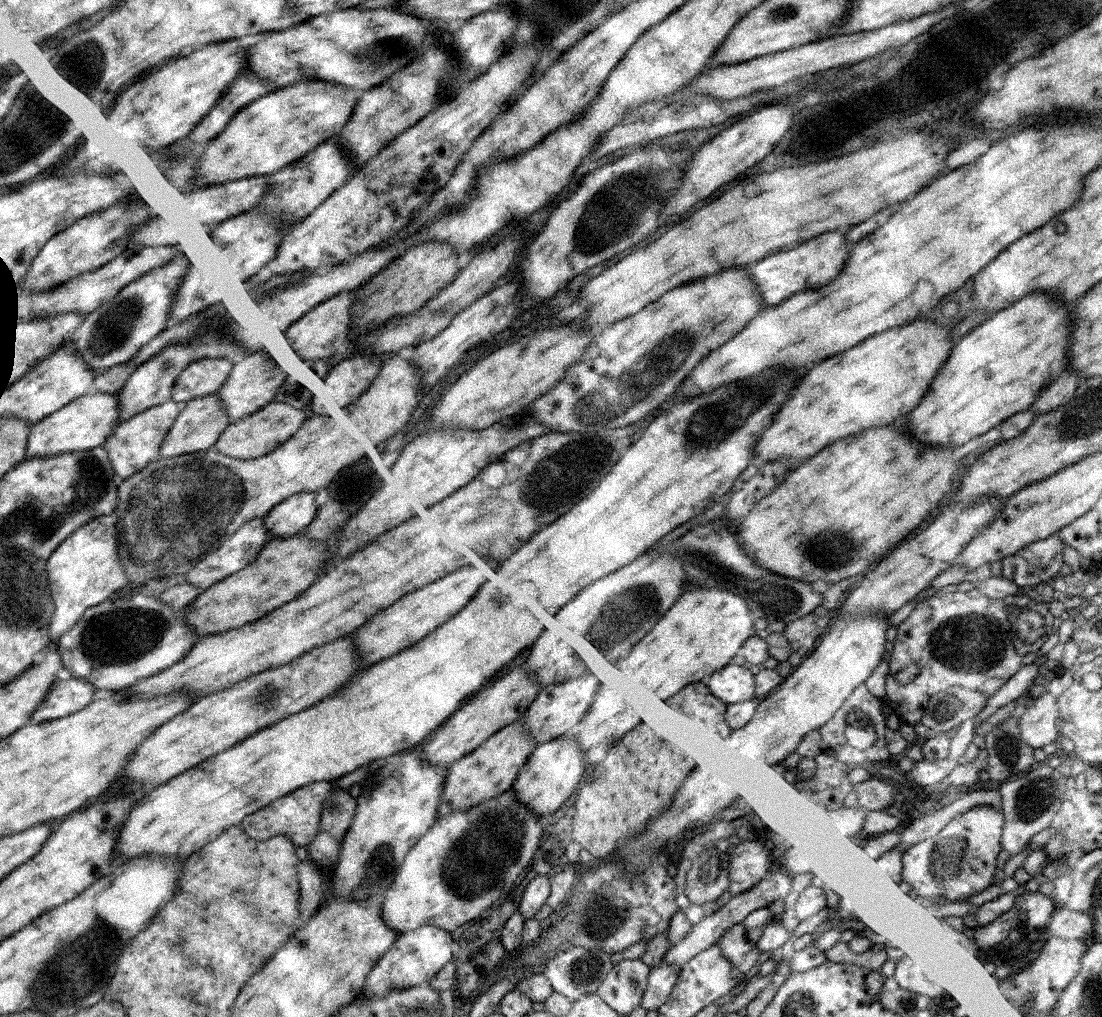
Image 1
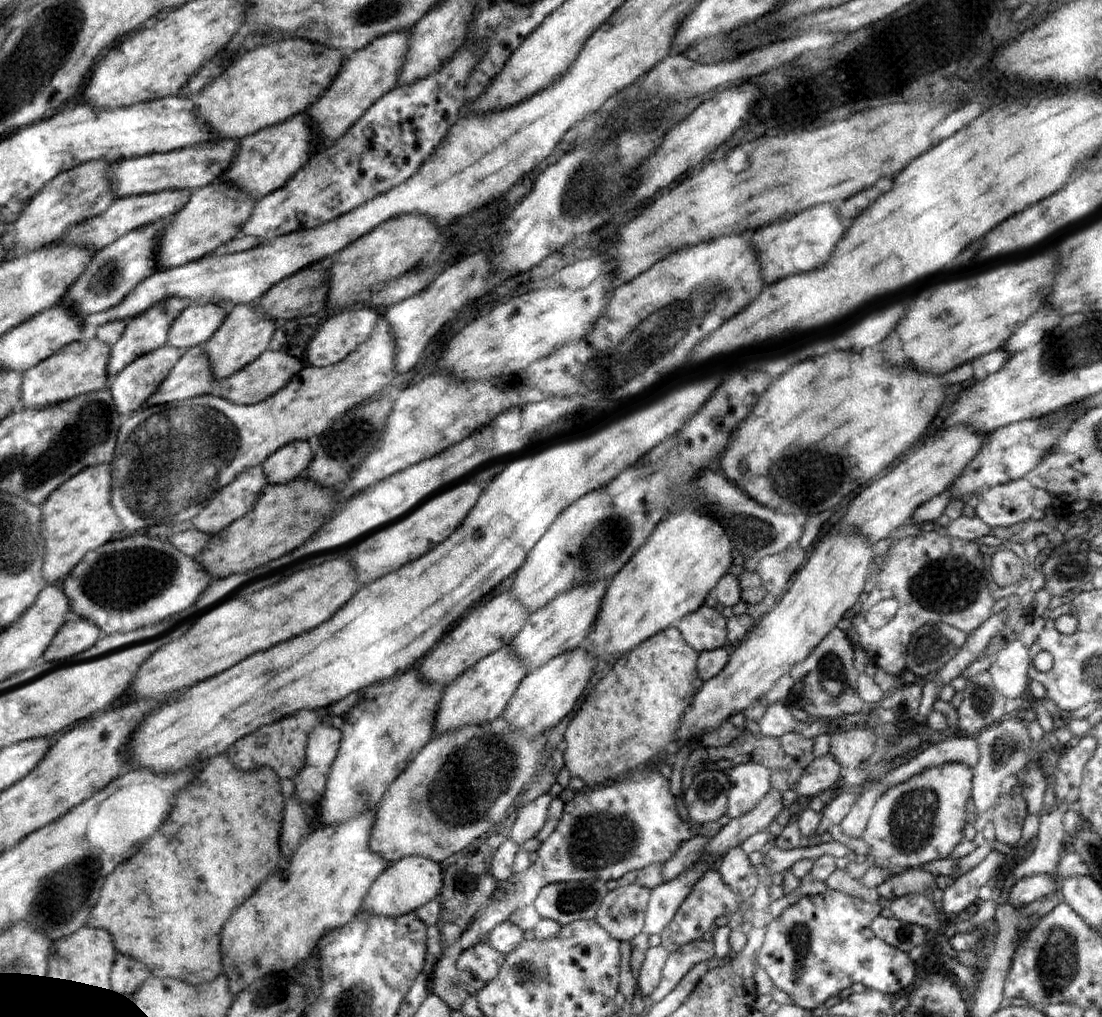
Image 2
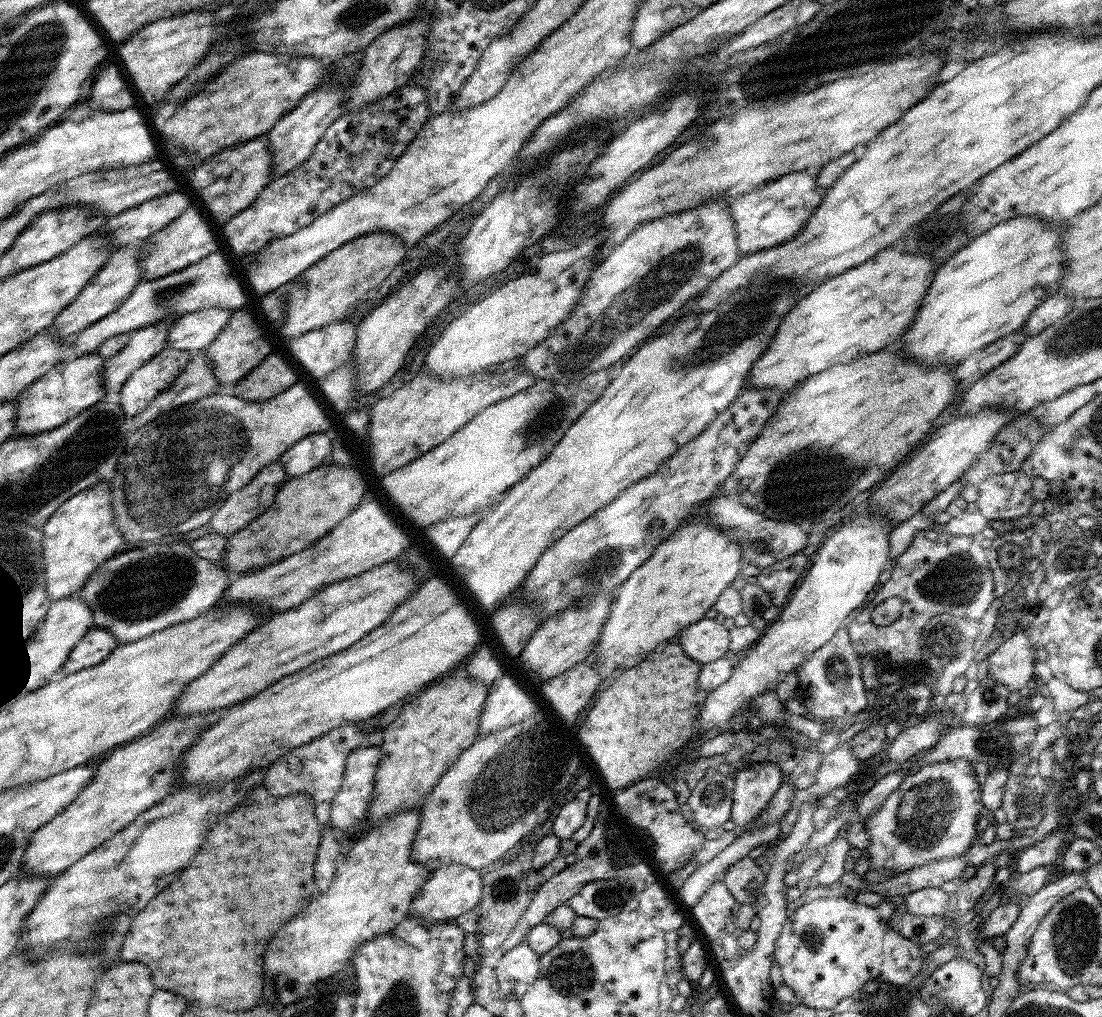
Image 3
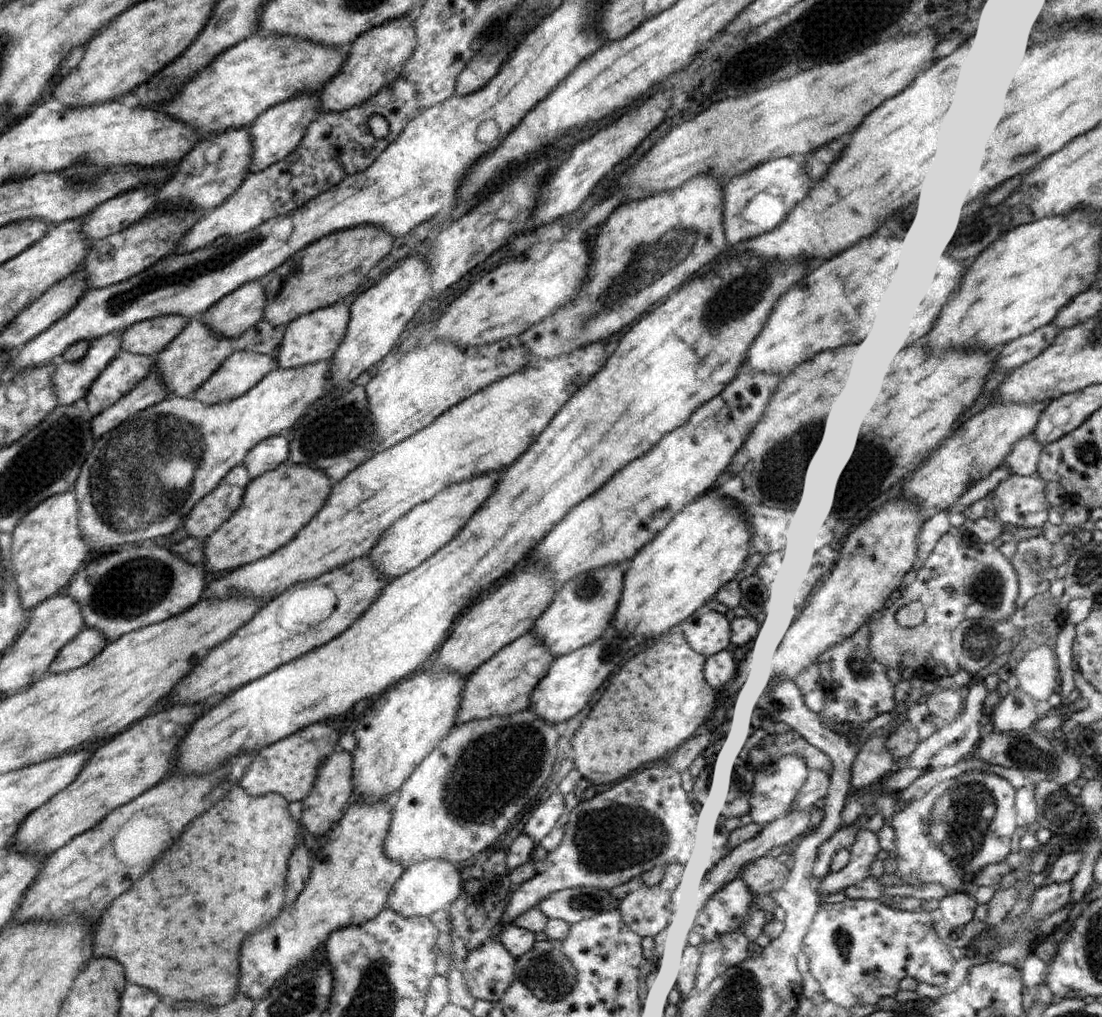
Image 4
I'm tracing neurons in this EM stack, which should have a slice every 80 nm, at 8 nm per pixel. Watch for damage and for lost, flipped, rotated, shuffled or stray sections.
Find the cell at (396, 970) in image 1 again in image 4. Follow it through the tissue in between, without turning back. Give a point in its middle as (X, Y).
(427, 886)

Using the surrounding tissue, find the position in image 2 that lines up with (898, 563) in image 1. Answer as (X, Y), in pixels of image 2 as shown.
(874, 499)

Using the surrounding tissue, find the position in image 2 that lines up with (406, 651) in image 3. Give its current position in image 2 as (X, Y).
(369, 639)

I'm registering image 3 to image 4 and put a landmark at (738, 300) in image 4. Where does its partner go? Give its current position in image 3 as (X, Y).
(751, 312)

